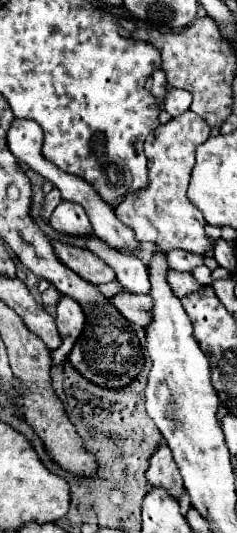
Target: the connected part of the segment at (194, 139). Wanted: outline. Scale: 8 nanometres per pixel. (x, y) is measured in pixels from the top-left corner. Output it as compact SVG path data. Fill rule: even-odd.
M192 111L170 119L166 125L156 127L146 137L144 149L146 149L146 157L150 159L148 169L160 169L160 179L152 177L156 179L156 183L150 183L140 191L128 193L126 199L116 207L116 217L134 231L134 237L138 241L152 241L158 247L164 247L166 251L180 247L200 255L204 255L206 249L212 249L214 243L204 233L206 221L202 213L186 197L190 171L194 167L194 149L200 143L204 143L208 137L210 137L208 123L202 121Z

